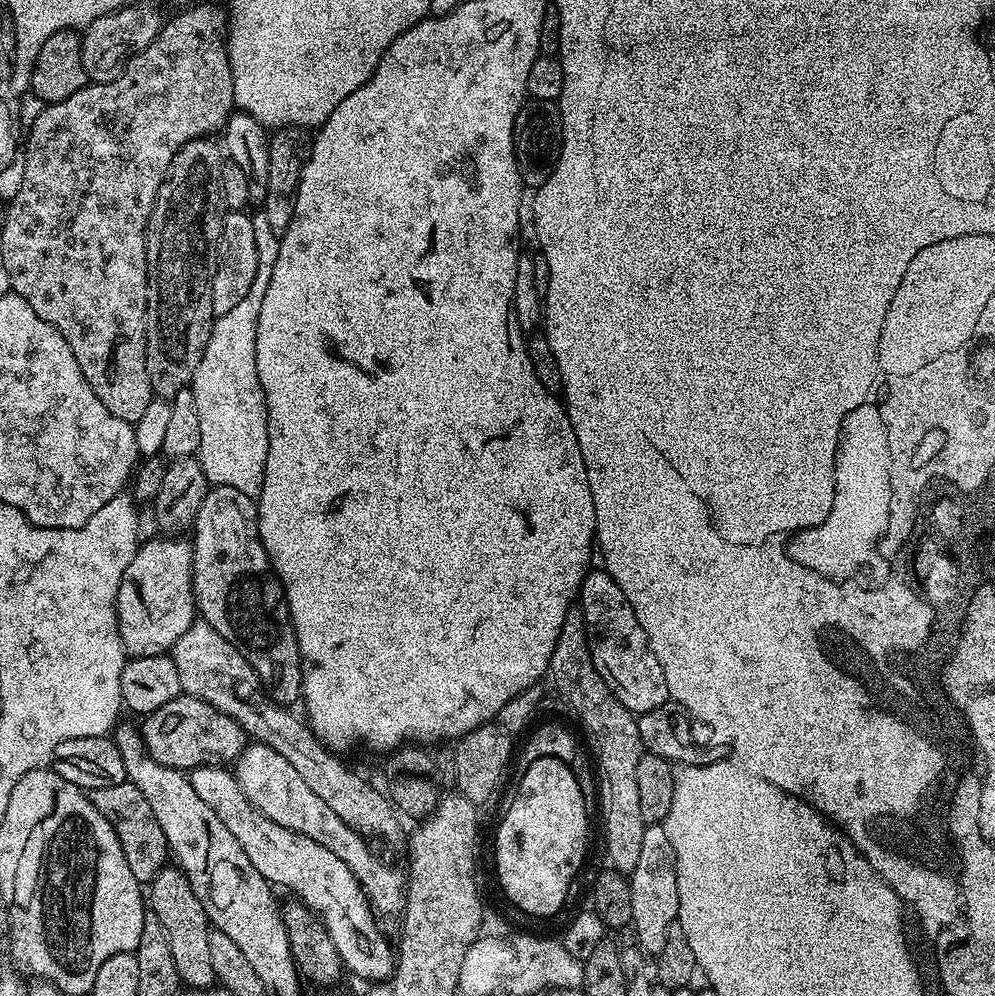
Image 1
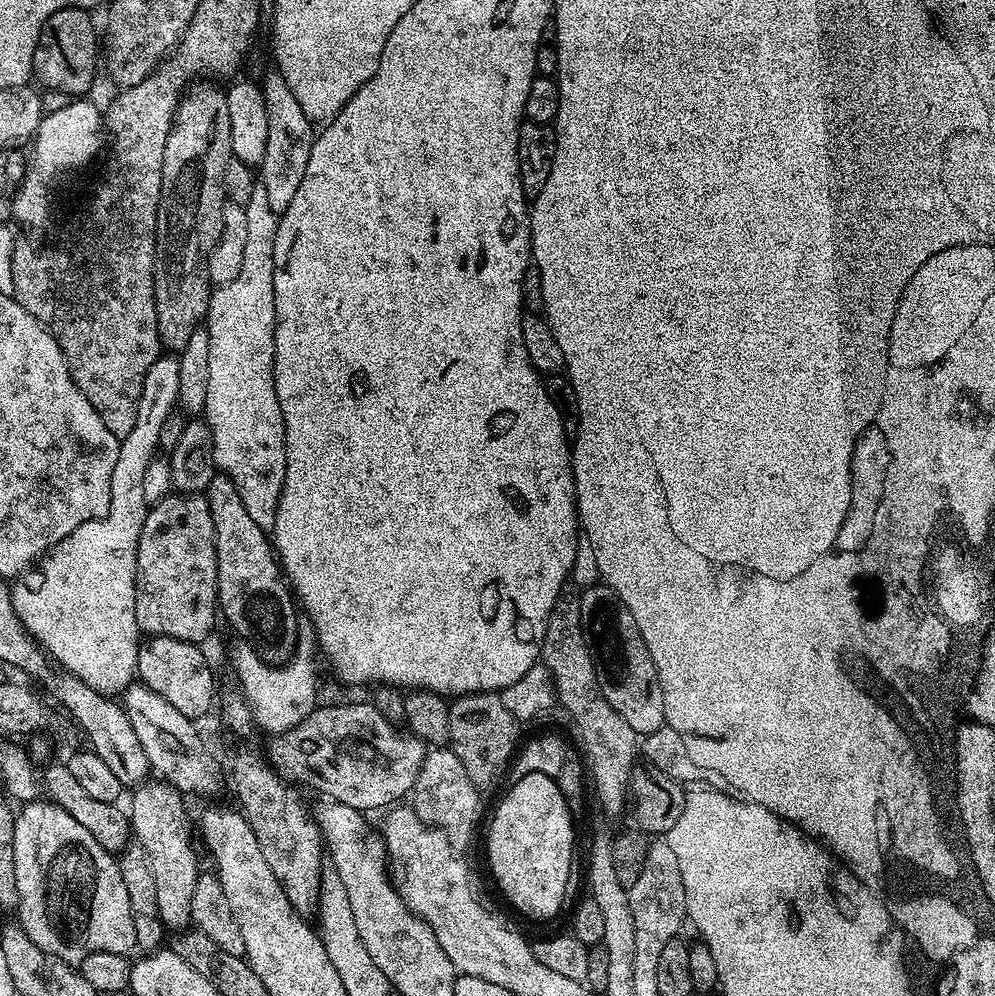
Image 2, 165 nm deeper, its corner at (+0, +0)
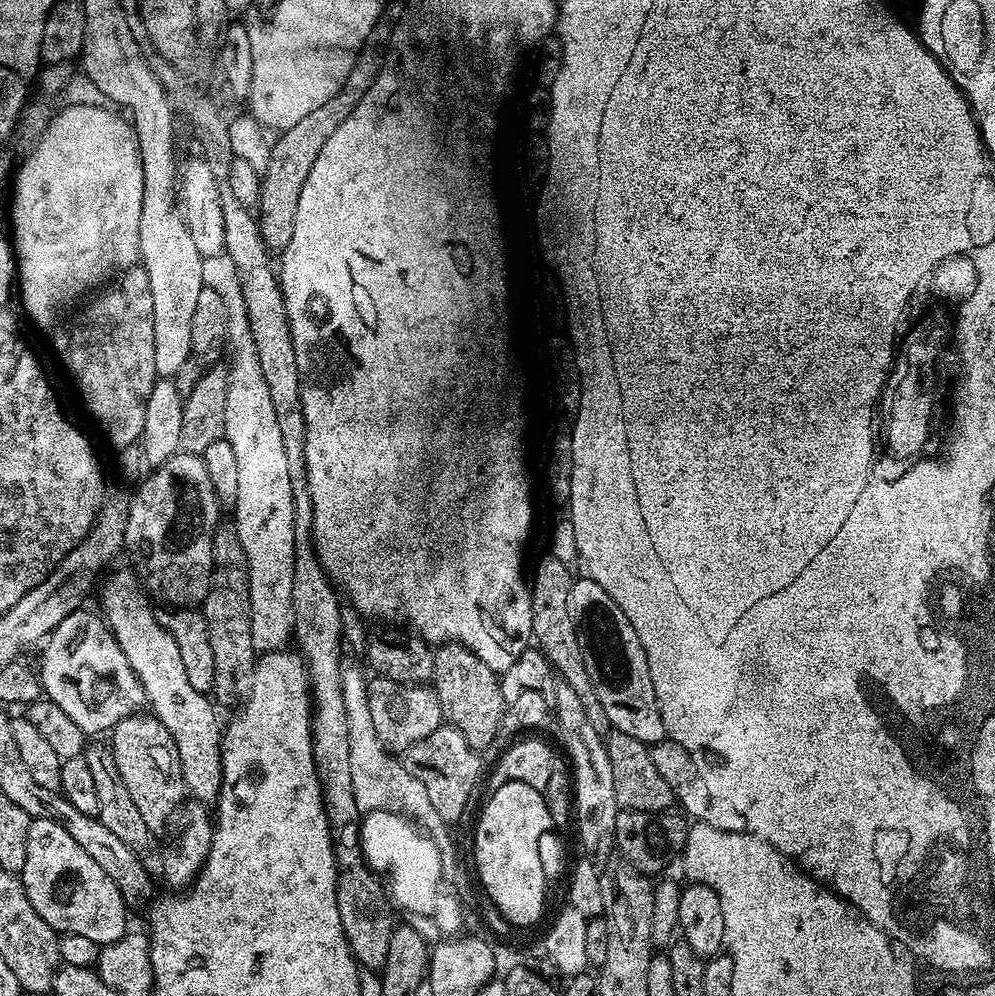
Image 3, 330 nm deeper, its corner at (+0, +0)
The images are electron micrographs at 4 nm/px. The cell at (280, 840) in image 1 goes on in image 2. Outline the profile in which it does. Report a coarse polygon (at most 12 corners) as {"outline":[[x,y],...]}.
{"outline":[[139,682],[122,707],[149,769],[189,797],[212,796],[221,765],[197,725]]}

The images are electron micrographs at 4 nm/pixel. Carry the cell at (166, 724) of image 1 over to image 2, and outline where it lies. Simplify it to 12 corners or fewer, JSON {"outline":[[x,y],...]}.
{"outline":[[371,702],[317,706],[267,741],[293,785],[368,814],[426,755]]}

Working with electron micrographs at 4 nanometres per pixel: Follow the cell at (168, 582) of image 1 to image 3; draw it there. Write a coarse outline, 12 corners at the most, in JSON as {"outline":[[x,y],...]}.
{"outline":[[181,450],[128,506],[124,548],[149,597],[199,605],[222,505]]}

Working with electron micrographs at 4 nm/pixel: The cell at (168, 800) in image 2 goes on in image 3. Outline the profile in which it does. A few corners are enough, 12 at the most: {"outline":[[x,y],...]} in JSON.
{"outline":[[120,720],[110,739],[122,786],[149,833],[186,800],[170,732]]}

